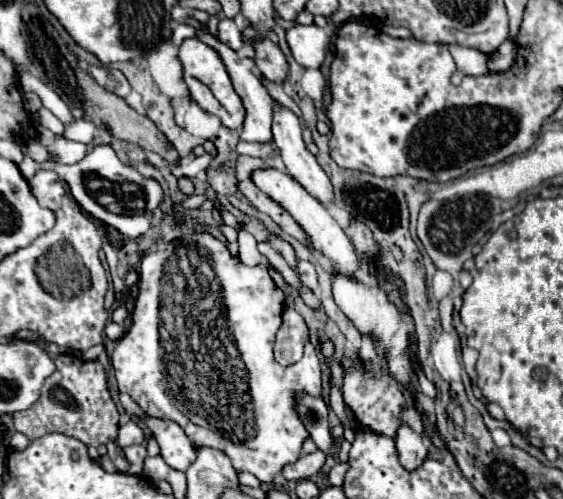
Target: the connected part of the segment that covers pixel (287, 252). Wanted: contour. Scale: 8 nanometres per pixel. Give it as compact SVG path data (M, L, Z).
M270 232L270 246L288 262L288 266L292 268L292 270L296 270L296 262L298 262L298 258L296 258L296 252L294 252L294 248L286 242L286 240L282 240L280 236L276 236L276 234L272 234Z

